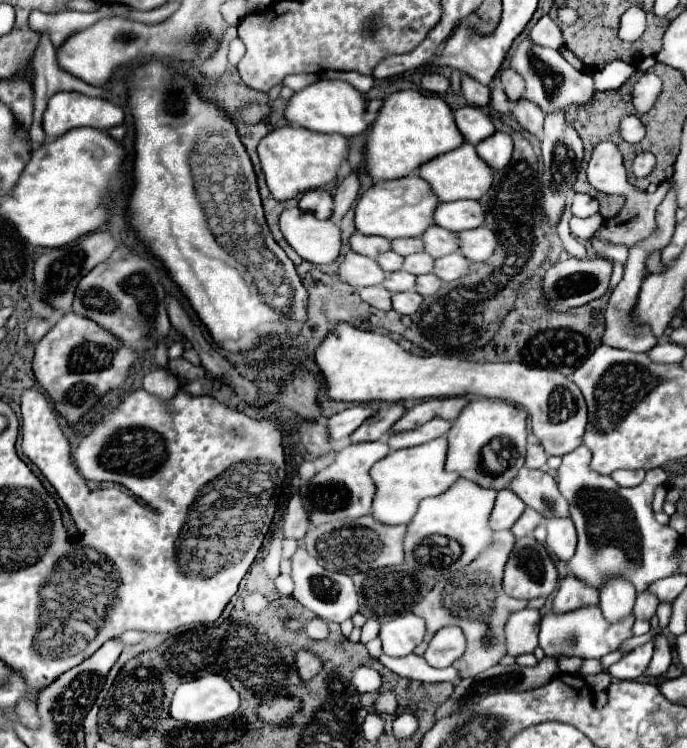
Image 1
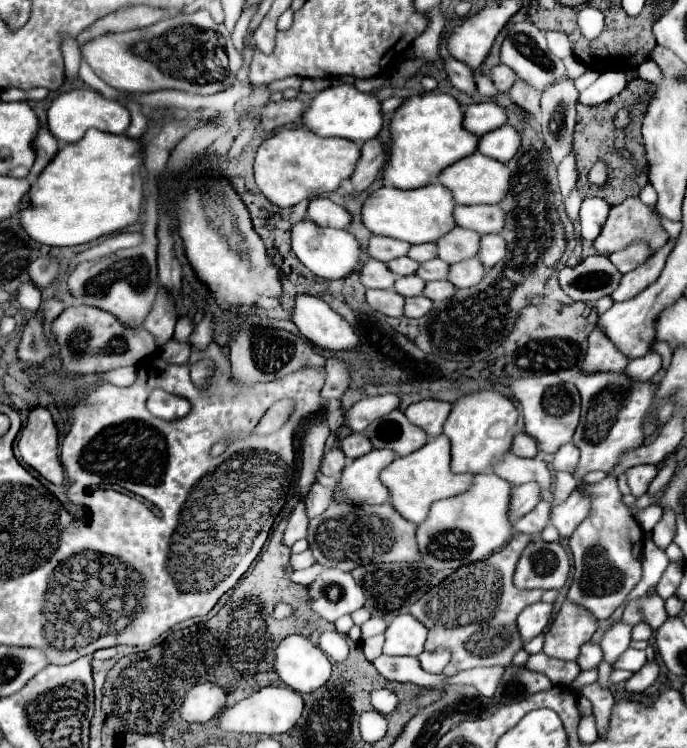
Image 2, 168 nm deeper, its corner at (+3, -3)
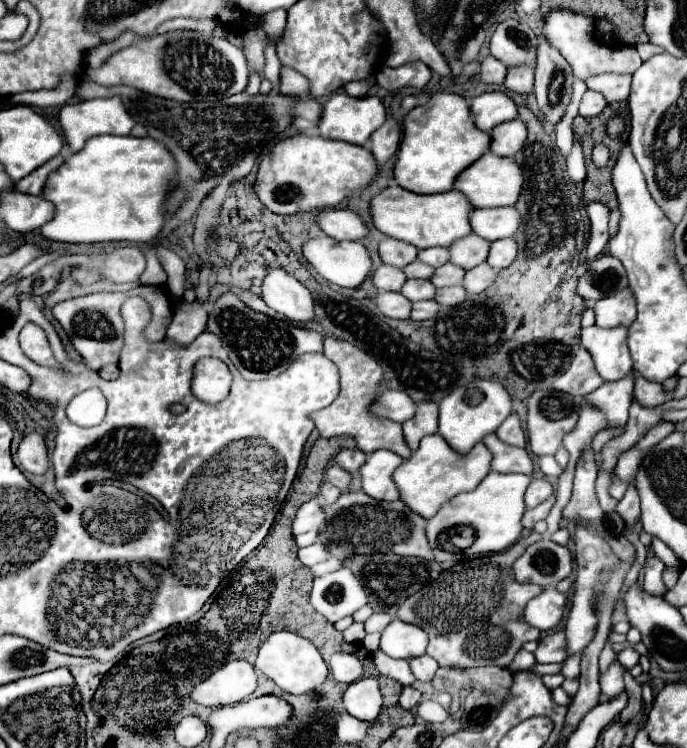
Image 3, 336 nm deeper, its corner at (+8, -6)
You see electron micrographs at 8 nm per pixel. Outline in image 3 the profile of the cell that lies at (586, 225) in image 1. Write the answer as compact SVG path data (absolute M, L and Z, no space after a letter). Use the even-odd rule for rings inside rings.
M577 139L573 141L573 151L567 159L567 173L569 173L569 179L573 183L581 183L585 179L585 165L583 165L583 151L581 151L581 145L577 143Z

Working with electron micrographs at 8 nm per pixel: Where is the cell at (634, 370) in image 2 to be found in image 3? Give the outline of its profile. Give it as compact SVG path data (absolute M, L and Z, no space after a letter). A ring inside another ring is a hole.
M629 373L623 379L603 383L597 391L585 395L585 401L593 407L601 407L609 415L609 427L619 427L627 423L627 413L633 403L635 377Z

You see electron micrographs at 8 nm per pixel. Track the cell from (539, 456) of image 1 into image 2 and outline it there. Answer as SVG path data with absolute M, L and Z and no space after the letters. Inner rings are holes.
M520 432L512 440L512 452L518 456L524 456L524 458L532 458L538 454L538 448L536 448L536 442L528 434Z

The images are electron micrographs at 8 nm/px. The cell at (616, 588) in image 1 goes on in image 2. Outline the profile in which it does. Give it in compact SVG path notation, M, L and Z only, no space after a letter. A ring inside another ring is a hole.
M616 622L606 634L604 640L600 644L602 652L604 652L604 660L614 666L614 660L618 660L618 656L630 646L630 630L632 626L624 624L624 622Z

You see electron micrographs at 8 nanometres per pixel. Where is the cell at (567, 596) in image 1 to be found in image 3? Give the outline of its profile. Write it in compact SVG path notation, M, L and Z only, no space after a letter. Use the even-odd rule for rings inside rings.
M559 629L539 641L535 659L537 663L563 663L567 659L565 651L567 651L567 635L563 629Z

